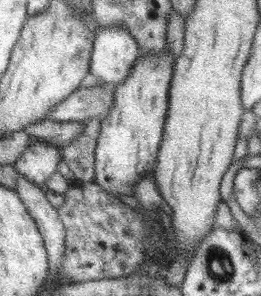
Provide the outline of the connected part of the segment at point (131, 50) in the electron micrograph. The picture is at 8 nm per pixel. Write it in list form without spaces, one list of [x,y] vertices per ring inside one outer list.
[[[98,28],[92,41],[88,73],[111,88],[129,75],[138,56],[136,41],[126,29]]]

